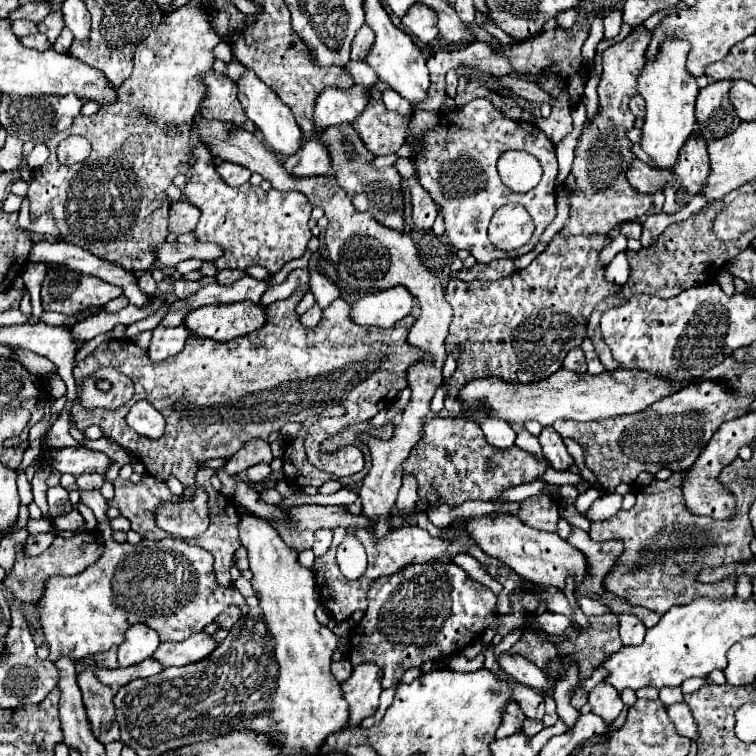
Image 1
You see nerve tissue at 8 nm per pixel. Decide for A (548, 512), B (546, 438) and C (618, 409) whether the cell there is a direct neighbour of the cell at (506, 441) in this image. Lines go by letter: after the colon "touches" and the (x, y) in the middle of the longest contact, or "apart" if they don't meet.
A: apart
B: apart
C: touches (498, 417)

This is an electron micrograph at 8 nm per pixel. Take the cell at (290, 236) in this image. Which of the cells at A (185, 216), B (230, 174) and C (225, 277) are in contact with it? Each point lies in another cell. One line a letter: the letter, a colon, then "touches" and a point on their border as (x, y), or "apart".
A: touches (198, 209)
B: touches (225, 181)
C: touches (231, 269)

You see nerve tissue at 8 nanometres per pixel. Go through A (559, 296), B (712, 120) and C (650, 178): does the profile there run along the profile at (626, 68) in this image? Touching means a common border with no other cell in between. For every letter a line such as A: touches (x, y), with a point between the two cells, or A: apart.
A: touches (582, 234)
B: apart
C: touches (632, 184)

